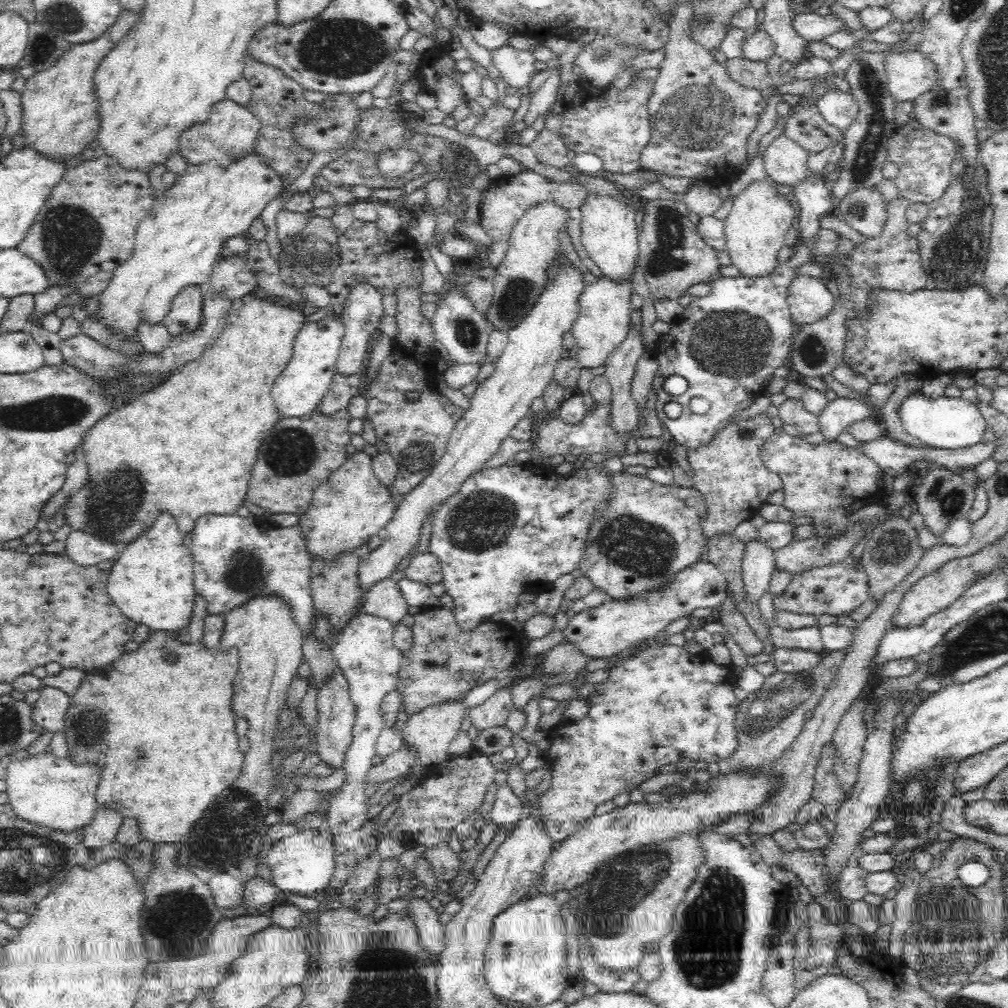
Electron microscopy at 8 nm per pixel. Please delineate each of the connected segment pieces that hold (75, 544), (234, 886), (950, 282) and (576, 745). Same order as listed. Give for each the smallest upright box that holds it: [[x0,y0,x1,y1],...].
[[65,531,121,566],[207,874,244,910],[917,164,995,291],[535,644,739,843]]

